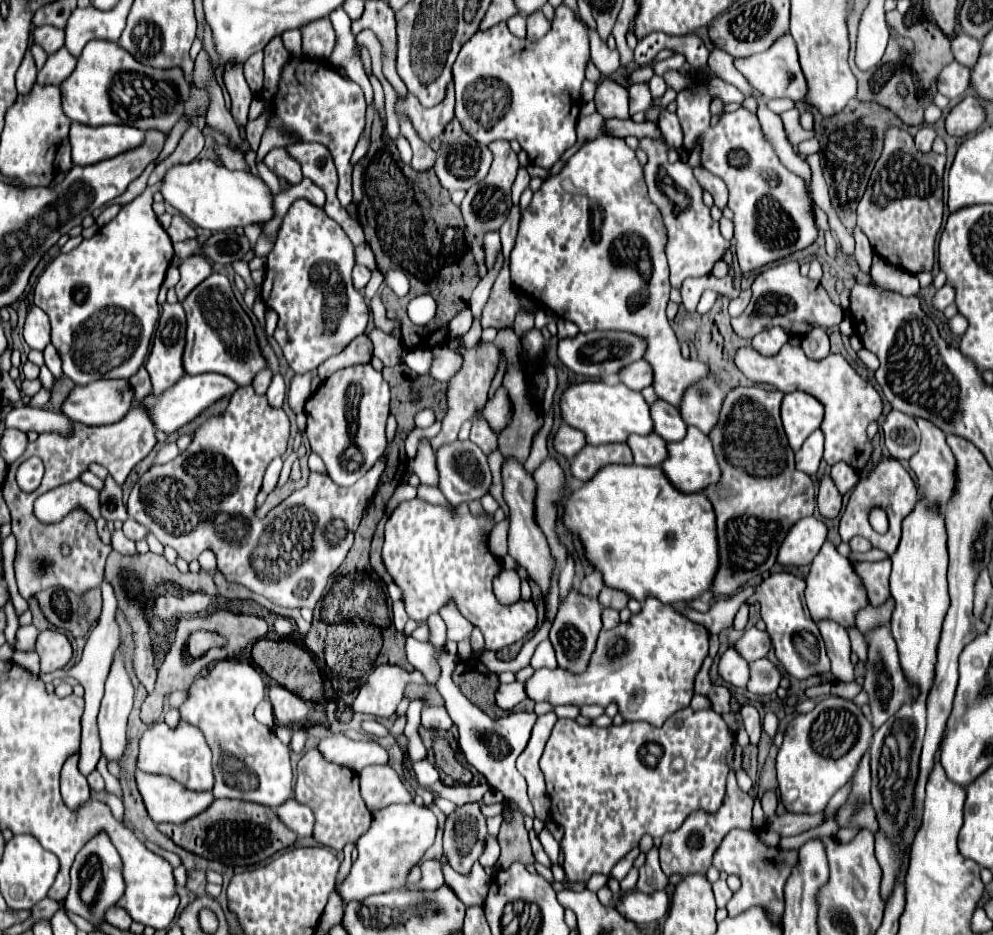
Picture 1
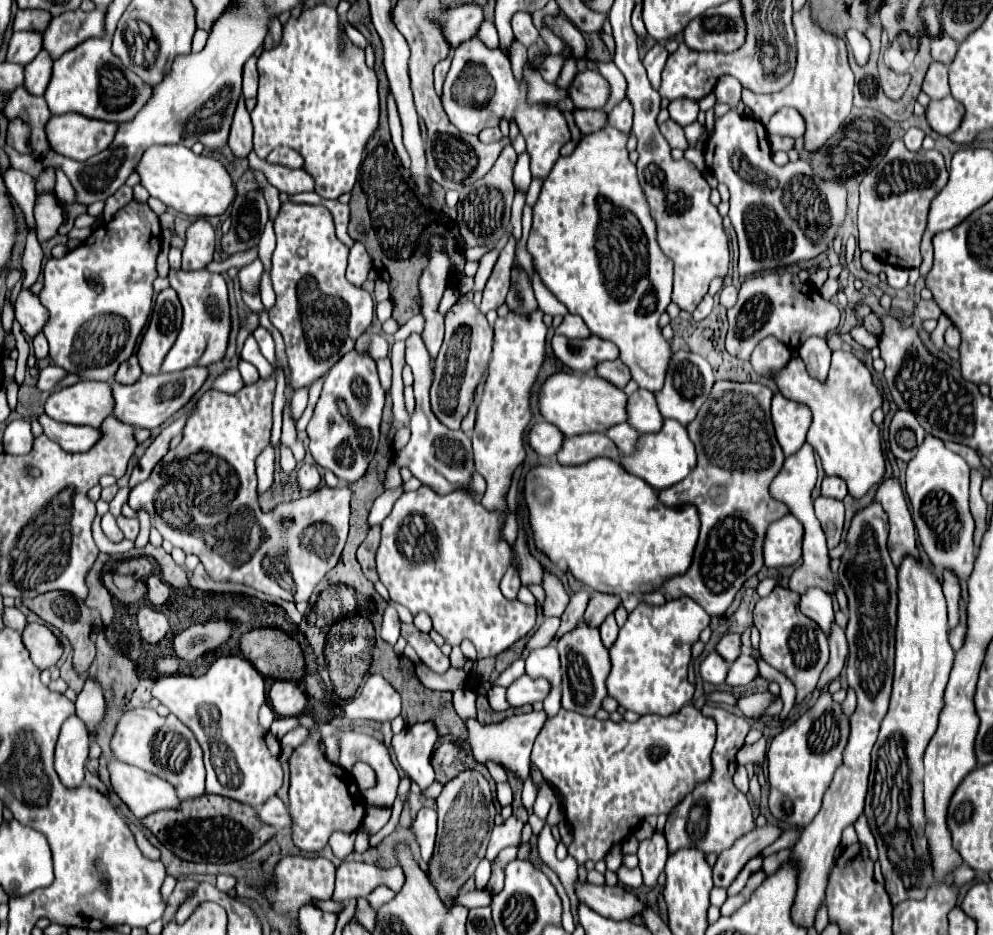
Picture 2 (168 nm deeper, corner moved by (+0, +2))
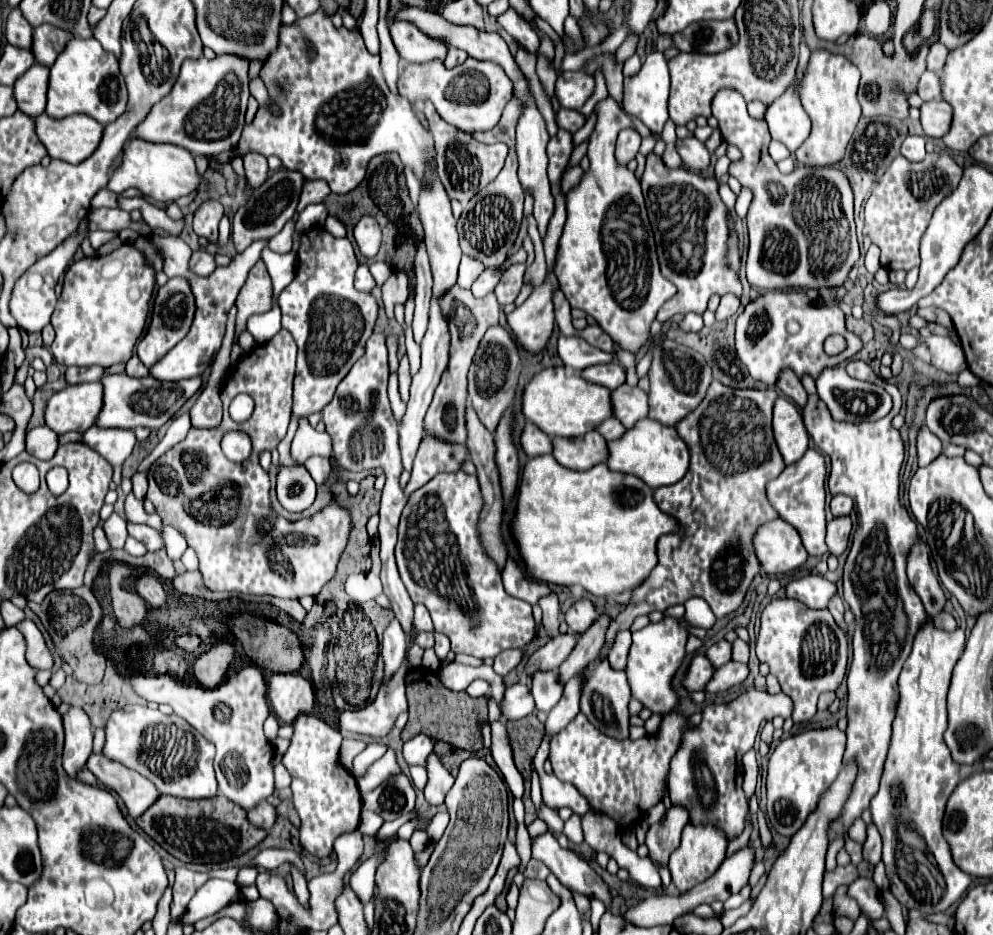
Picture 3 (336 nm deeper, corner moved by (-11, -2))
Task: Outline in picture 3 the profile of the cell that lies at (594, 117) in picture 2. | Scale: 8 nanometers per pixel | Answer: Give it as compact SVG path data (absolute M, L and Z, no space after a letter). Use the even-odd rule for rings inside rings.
M562 108L558 112L556 120L558 120L558 126L566 128L568 132L578 132L584 126L586 116L582 116L582 112L578 112L578 110L566 110L566 108Z

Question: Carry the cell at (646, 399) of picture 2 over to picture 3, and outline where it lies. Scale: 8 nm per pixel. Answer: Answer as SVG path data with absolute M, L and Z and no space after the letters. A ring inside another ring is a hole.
M622 384L620 388L612 390L612 406L614 406L614 416L626 428L634 428L634 424L638 420L648 418L648 412L650 412L648 394L628 384Z

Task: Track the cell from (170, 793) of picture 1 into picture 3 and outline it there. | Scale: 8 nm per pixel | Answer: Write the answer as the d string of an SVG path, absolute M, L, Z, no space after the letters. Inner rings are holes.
M92 754L86 768L106 788L118 792L118 796L128 808L128 814L134 818L142 816L142 812L146 812L146 808L150 808L150 804L154 804L154 800L158 800L160 796L158 788L154 788L150 780L102 754Z

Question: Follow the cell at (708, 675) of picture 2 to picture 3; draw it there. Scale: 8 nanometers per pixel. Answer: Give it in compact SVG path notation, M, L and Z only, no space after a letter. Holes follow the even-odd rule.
M696 654L692 664L690 664L690 670L686 674L686 680L684 680L684 686L690 690L690 692L702 692L706 688L706 684L710 682L710 676L714 676L714 668L710 668L710 660L706 660L704 654Z

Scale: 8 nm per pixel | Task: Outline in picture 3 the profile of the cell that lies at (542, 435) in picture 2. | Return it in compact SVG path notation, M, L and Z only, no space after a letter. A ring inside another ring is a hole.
M530 422L526 424L520 442L522 442L522 448L528 454L528 458L550 454L554 450L554 444L550 444L550 436L546 436L540 428L534 428L534 424L530 424Z

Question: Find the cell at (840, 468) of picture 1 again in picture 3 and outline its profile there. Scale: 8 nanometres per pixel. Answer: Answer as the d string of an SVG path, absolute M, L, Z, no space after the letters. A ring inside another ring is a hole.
M838 494L838 496L832 496L832 500L830 500L830 510L834 516L846 516L852 512L852 508L854 508L854 504L848 496Z

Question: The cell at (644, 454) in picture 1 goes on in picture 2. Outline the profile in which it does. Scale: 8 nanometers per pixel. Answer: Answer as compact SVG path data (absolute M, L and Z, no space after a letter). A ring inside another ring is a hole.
M615 424L613 428L609 428L605 432L605 436L609 440L615 442L615 446L621 450L621 452L633 452L635 450L635 440L639 438L639 432L635 432L633 428L629 428L629 424Z

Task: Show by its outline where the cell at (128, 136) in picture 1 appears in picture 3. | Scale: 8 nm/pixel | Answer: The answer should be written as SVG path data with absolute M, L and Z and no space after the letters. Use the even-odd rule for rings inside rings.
M40 114L36 116L36 132L50 158L58 158L70 164L78 164L86 160L86 156L92 156L94 148L98 148L102 142L102 124L82 114L74 114L62 120Z

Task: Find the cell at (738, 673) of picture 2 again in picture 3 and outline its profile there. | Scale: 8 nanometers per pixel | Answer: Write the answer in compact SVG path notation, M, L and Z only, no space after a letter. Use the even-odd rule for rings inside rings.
M732 660L732 662L728 662L716 670L714 678L706 686L706 692L724 692L732 686L742 684L748 678L748 674L750 674L750 670L746 664L738 664Z

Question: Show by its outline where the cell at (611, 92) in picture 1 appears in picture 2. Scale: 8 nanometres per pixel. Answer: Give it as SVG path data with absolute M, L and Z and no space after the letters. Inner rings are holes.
M581 70L573 78L567 88L569 98L573 100L575 108L593 108L599 110L605 106L609 96L609 84L597 70Z

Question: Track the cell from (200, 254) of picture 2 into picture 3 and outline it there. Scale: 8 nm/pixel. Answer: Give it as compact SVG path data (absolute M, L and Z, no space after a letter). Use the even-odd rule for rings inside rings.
M206 200L194 214L194 232L204 236L210 244L218 244L218 224L224 216L224 208L216 200Z

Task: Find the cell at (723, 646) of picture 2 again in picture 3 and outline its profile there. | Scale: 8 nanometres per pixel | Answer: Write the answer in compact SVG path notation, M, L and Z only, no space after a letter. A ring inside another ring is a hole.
M720 640L720 642L712 644L712 646L708 648L706 656L708 656L708 660L712 662L714 668L720 668L722 664L726 664L726 662L732 660L732 642Z

